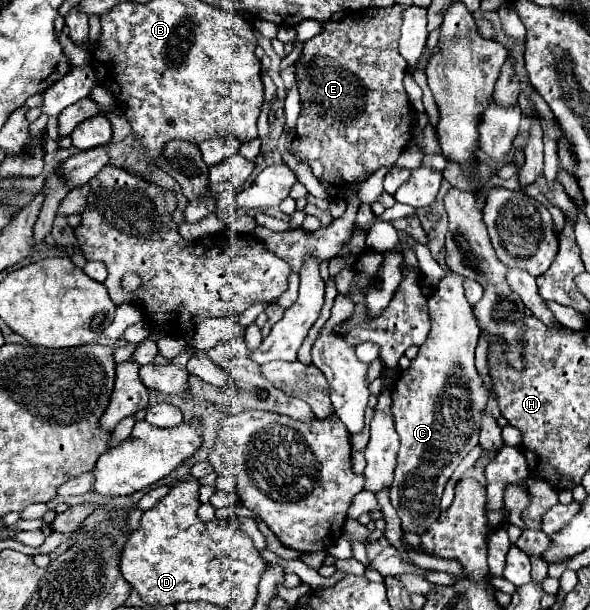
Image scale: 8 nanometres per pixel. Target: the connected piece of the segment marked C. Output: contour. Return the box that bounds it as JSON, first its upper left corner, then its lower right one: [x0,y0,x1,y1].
[391,268,489,534]

